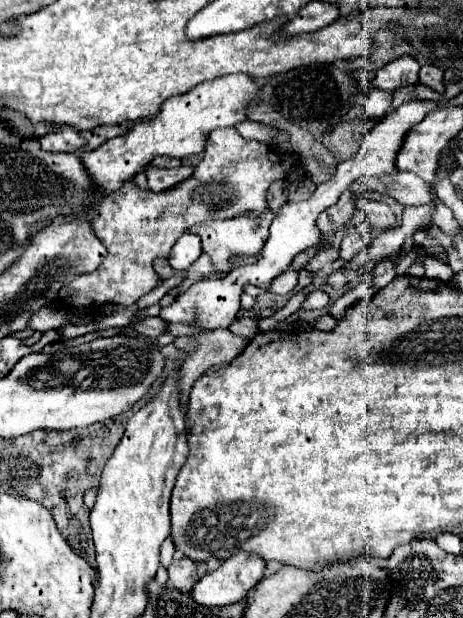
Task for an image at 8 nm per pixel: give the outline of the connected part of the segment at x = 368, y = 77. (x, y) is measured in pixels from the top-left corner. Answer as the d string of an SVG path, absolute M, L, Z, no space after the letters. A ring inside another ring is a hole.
M401 56L389 64L385 64L383 68L379 70L359 70L359 72L353 72L355 78L359 80L359 86L361 90L365 92L371 84L381 88L381 90L387 90L387 92L393 92L397 88L403 88L403 86L409 86L409 84L417 84L419 82L419 62L411 56Z

